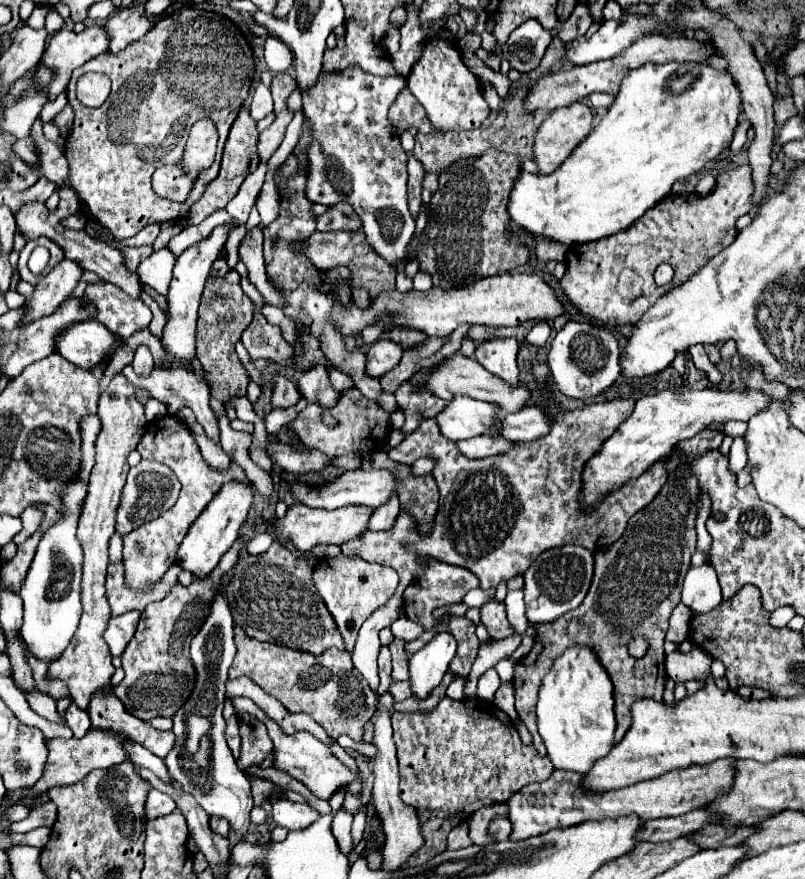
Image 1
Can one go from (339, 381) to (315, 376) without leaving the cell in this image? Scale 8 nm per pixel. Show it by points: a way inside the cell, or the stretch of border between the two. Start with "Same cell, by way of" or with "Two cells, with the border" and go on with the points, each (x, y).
Two cells, with the border (327, 368), (327, 376), (330, 380), (330, 383), (332, 384), (332, 387), (337, 392), (340, 392)

